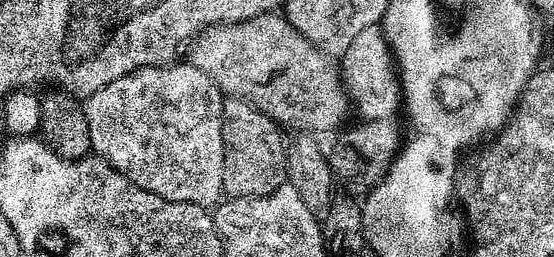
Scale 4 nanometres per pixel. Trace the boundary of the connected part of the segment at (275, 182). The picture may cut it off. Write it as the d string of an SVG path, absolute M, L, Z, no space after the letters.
M226 101L221 120L225 167L223 188L230 199L266 198L287 182L287 158L277 147L277 123L242 102Z

